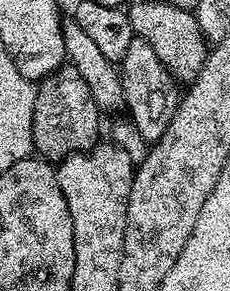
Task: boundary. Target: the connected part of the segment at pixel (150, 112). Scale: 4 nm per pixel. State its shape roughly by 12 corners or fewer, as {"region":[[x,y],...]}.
{"region":[[137,37],[120,60],[125,114],[148,145],[178,112],[179,84]]}

